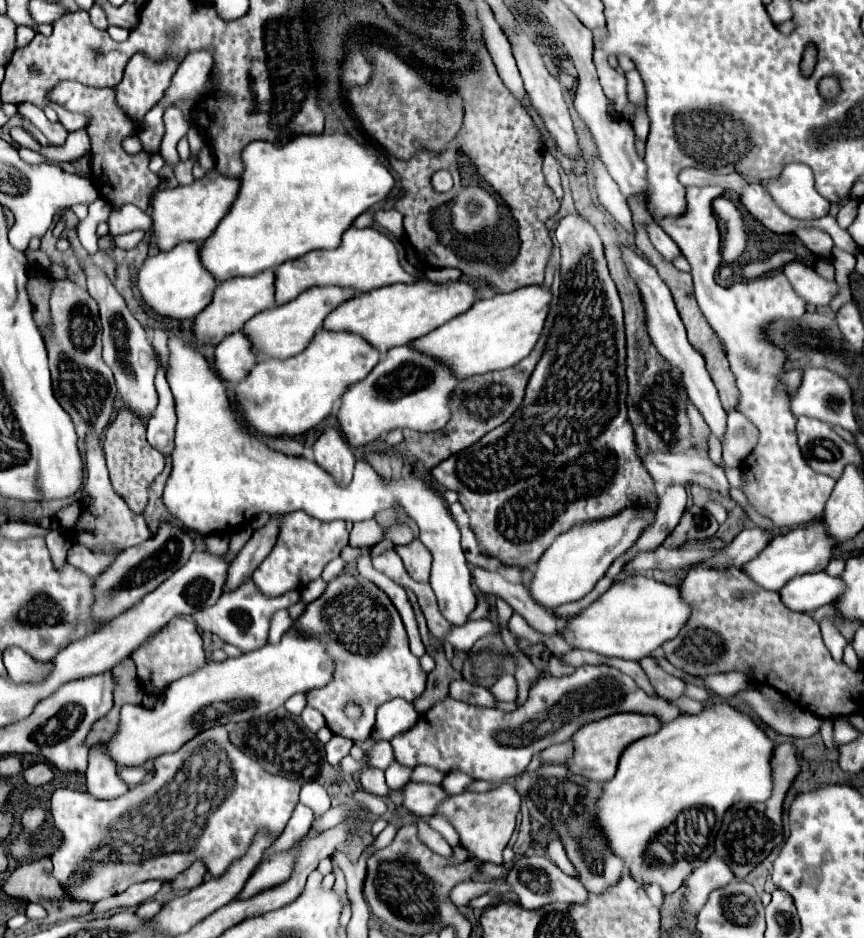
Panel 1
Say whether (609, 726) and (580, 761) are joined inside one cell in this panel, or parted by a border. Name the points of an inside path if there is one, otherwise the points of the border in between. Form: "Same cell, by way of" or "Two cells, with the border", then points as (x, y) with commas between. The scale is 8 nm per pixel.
Same cell, by way of (585, 737)

